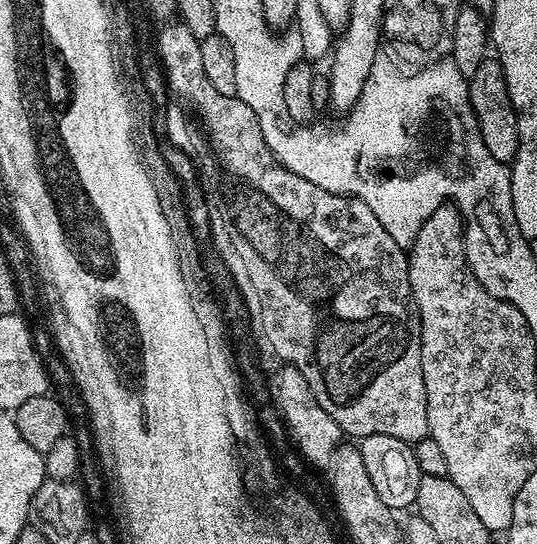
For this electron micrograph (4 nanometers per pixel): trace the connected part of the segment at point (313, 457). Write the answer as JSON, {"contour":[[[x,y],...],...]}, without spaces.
{"contour":[[[280,366],[277,369],[276,373],[271,373],[267,377],[271,403],[279,413],[284,427],[296,432],[298,437],[295,440],[301,440],[299,455],[305,456],[310,463],[327,469],[333,463],[333,457],[342,444],[342,433],[338,422],[334,422],[334,418],[330,418],[330,414],[326,414],[326,410],[322,410],[322,406],[318,406],[318,398],[314,398],[314,394],[310,390],[310,382],[306,382],[306,378],[302,378],[302,374],[297,368]]]}

